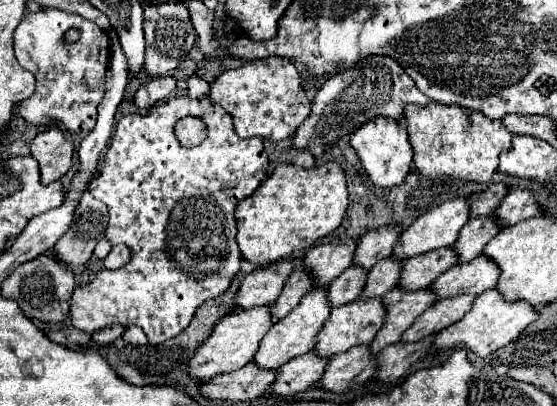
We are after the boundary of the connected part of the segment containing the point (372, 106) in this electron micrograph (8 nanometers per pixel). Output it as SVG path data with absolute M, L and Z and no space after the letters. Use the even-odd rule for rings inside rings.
M369 56L359 60L353 68L331 76L321 90L311 100L311 114L291 136L291 146L295 150L309 150L313 158L321 158L325 150L339 142L343 136L353 134L359 126L377 116L387 116L397 120L403 116L407 104L427 106L431 100L425 98L415 86L415 82L405 74L405 70L389 56Z

